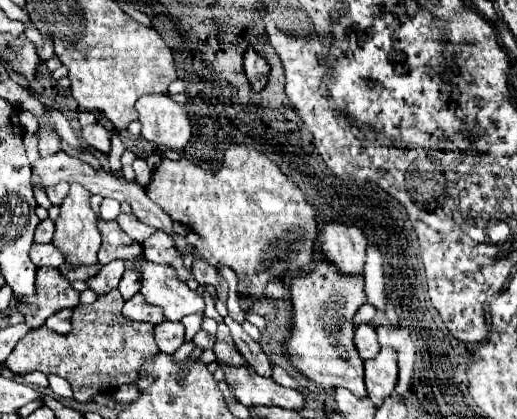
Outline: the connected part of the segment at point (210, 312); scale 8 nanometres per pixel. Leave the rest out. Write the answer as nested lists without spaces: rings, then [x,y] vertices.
[[[205,291],[202,296],[205,303],[204,315],[208,318],[214,319],[218,323],[222,323],[223,317],[217,312],[212,295]]]

